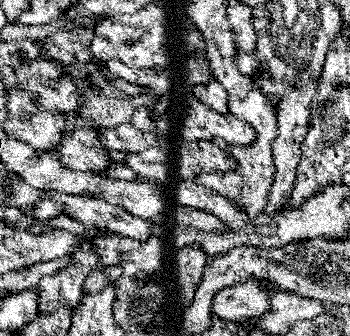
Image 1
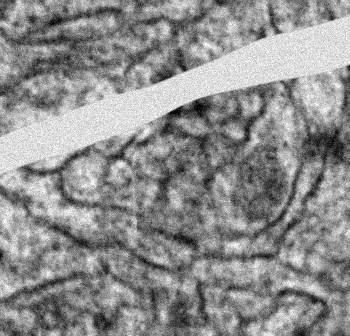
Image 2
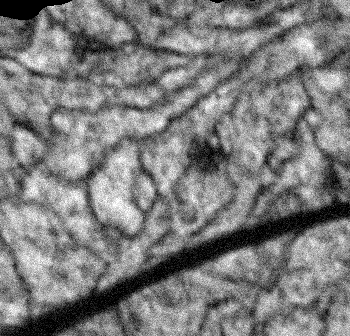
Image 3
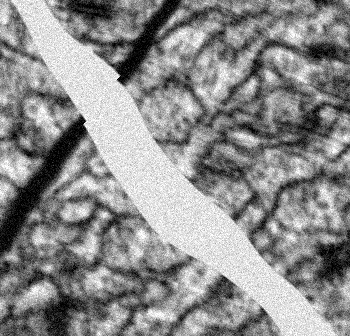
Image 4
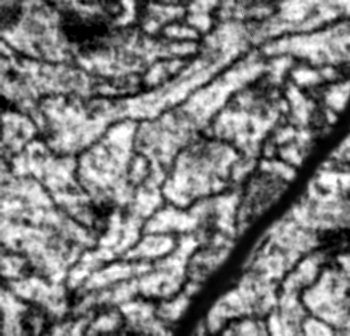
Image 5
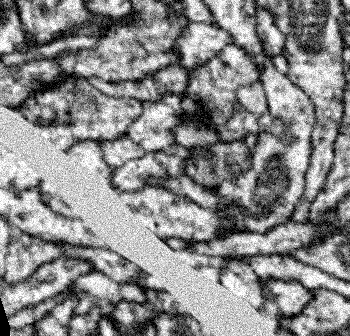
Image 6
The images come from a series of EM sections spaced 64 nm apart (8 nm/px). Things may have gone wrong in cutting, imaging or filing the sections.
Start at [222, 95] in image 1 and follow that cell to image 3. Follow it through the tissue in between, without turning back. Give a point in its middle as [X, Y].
[283, 149]

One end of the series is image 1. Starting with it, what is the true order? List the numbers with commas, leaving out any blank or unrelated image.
1, 6, 2, 3, 5, 4

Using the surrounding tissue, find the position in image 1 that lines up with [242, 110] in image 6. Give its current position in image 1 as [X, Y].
[203, 112]

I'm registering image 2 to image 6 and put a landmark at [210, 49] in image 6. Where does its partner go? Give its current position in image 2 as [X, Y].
[201, 7]

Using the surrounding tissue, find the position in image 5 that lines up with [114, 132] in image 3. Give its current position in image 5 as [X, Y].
[103, 118]

